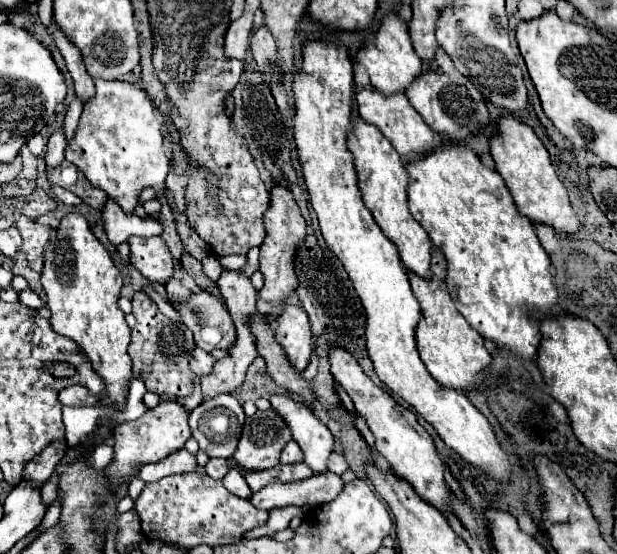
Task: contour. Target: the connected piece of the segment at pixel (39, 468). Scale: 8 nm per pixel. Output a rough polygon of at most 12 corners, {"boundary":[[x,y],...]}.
{"boundary":[[67,443],[45,447],[23,469],[21,481],[41,487],[67,451]]}

